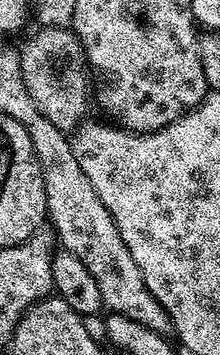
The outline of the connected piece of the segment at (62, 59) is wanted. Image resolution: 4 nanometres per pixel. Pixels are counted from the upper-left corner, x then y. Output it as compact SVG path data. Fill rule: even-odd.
M41 27L22 45L21 49L19 48L19 62L21 64L21 76L27 85L27 93L31 93L37 108L60 131L72 132L84 120L81 118L89 111L89 79L85 76L87 60L85 52L81 50L80 39L73 34L69 27Z

